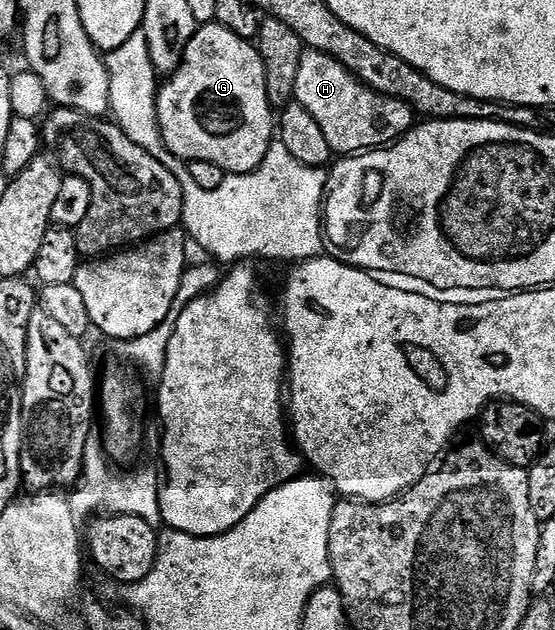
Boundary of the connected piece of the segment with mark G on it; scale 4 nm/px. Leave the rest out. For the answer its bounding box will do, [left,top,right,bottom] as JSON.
[156,23,274,174]

